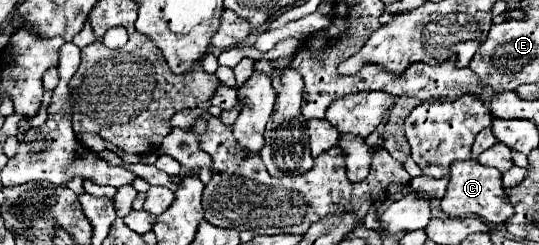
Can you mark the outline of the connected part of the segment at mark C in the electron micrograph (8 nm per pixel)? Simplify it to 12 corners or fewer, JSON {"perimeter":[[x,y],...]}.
{"perimeter":[[454,161],[440,209],[504,223],[514,213],[502,173]]}

